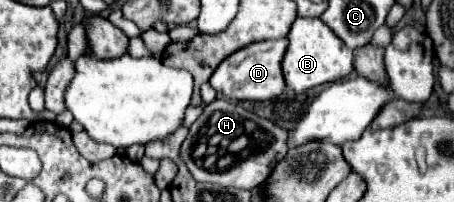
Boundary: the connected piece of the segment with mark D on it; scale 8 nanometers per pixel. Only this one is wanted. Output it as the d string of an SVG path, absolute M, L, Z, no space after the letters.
M288 38L280 40L262 40L262 42L252 42L230 56L226 56L220 66L214 70L210 84L212 88L222 94L224 98L232 100L272 100L278 98L286 90L286 80L282 76L282 58L288 48Z

